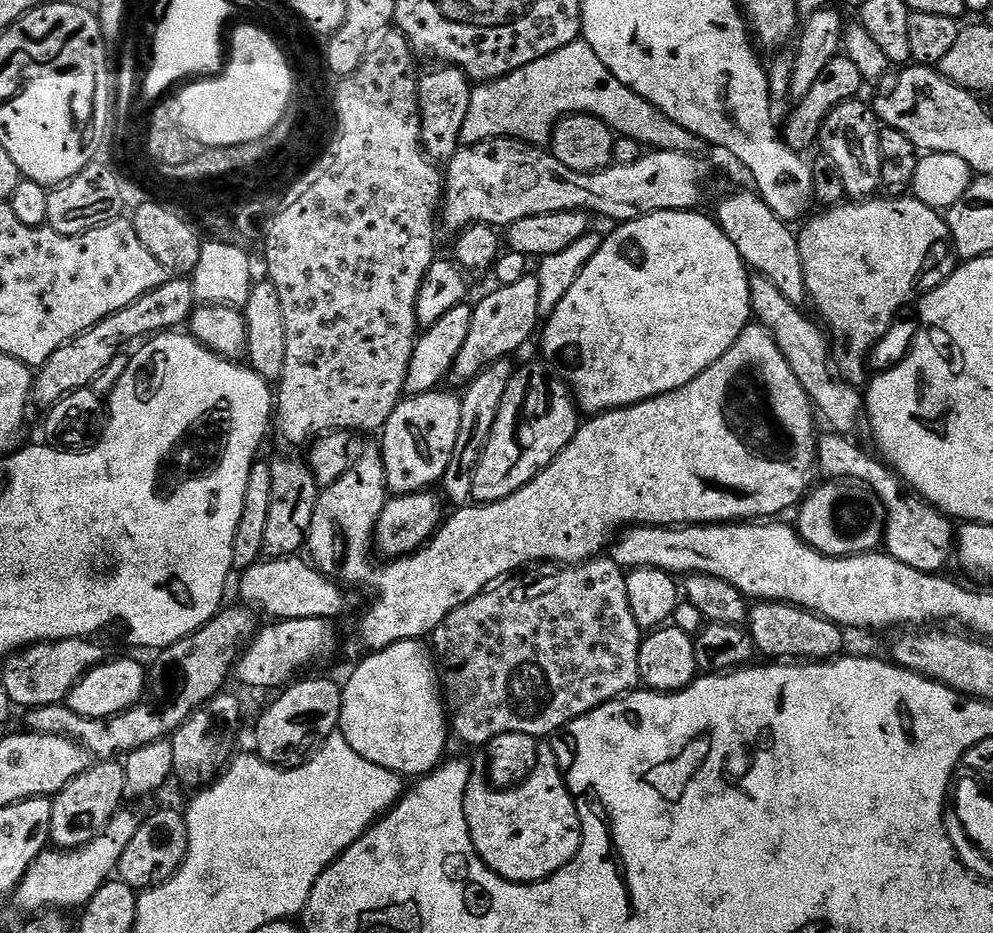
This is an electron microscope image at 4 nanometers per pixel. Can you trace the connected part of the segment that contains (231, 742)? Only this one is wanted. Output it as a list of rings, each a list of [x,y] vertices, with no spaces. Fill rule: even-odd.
[[[225,690],[206,702],[170,737],[174,750],[172,771],[175,779],[180,779],[191,790],[203,790],[213,783],[237,751],[236,736],[232,732],[240,728],[240,700],[231,696],[230,692]]]

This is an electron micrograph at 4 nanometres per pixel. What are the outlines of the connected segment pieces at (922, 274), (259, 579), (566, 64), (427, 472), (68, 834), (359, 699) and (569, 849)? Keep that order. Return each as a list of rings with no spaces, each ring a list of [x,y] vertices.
[[[908,194],[880,199],[841,202],[825,207],[820,210],[824,212],[816,217],[813,215],[803,225],[805,228],[798,232],[808,300],[816,307],[815,315],[822,321],[830,337],[830,355],[835,371],[840,379],[853,386],[869,383],[868,355],[872,347],[891,330],[896,315],[911,300],[919,301],[928,292],[942,286],[942,282],[946,282],[946,278],[950,278],[950,274],[958,267],[948,221],[937,209],[926,206]]]
[[[299,555],[261,559],[249,568],[243,569],[239,576],[240,596],[244,599],[241,601],[253,610],[259,610],[261,613],[264,611],[273,621],[298,618],[332,620],[342,615],[348,604],[352,608],[360,604],[356,596],[348,600],[347,594],[344,593],[347,591],[337,581],[322,575],[307,559]]]
[[[583,38],[570,42],[570,46],[562,46],[562,50],[554,50],[554,54],[546,58],[538,58],[538,62],[530,62],[530,66],[522,70],[514,70],[500,80],[477,83],[470,94],[470,110],[466,113],[466,123],[462,125],[461,145],[509,135],[508,108],[524,108],[522,136],[529,144],[547,145],[556,131],[556,123],[566,116],[579,114],[606,122],[613,133],[629,136],[648,150],[700,154],[706,148],[704,141],[690,134],[686,126],[678,126],[678,122],[666,118],[666,114],[646,102],[646,98],[618,82]]]
[[[437,390],[401,399],[394,414],[390,414],[384,423],[378,447],[380,457],[384,459],[389,493],[405,496],[411,492],[431,489],[443,481],[446,466],[450,466],[450,457],[454,454],[458,426],[462,422],[460,396],[444,391]]]
[[[114,760],[93,763],[74,782],[70,782],[52,800],[50,814],[51,843],[57,849],[81,848],[106,827],[125,803],[126,774],[123,763]]]
[[[423,639],[419,640],[403,640],[397,644],[391,644],[389,648],[382,648],[368,654],[368,657],[357,666],[352,672],[352,677],[345,683],[342,688],[344,697],[342,698],[342,714],[340,715],[339,732],[346,738],[346,742],[350,742],[350,746],[362,758],[366,758],[366,762],[374,762],[374,766],[382,766],[391,772],[399,772],[401,777],[423,778],[441,763],[442,757],[445,755],[444,743],[447,742],[448,736],[450,740],[450,721],[446,711],[446,705],[442,695],[442,685],[440,682],[440,673],[438,665],[434,659],[434,653]]]
[[[548,742],[539,745],[537,765],[534,766],[533,772],[523,784],[514,788],[493,787],[485,769],[473,767],[472,777],[466,786],[464,813],[474,850],[482,858],[482,862],[486,862],[486,866],[494,870],[494,874],[506,878],[512,884],[533,884],[550,878],[576,857],[582,842],[582,826],[578,818],[576,799],[566,786],[564,774],[560,771],[554,750]]]

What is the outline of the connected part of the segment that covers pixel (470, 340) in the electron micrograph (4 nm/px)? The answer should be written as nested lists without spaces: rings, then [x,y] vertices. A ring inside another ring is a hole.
[[[529,274],[522,282],[510,282],[493,287],[489,296],[475,301],[472,317],[470,318],[470,334],[466,334],[466,342],[462,350],[458,350],[458,358],[450,373],[451,383],[467,385],[486,366],[505,358],[515,357],[515,352],[531,338],[537,335],[538,325],[542,317],[538,310],[538,278]],[[536,323],[537,328],[536,328]]]

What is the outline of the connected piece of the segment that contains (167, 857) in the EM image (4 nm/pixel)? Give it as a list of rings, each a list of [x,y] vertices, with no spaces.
[[[164,808],[153,816],[145,815],[138,826],[138,834],[122,854],[115,875],[126,886],[136,889],[137,893],[148,891],[150,888],[162,886],[184,864],[188,856],[188,817],[176,808]]]

